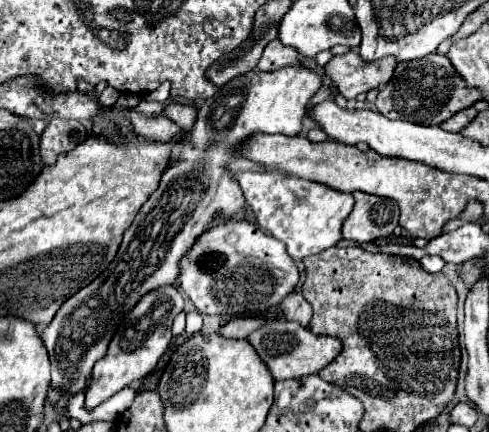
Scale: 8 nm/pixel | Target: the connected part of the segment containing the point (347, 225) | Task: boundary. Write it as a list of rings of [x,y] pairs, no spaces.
[[[355,191],[355,207],[341,227],[343,239],[373,243],[389,237],[399,225],[399,207],[393,199]]]

